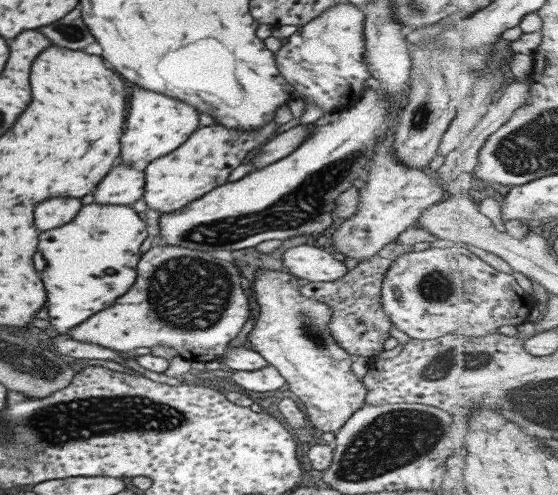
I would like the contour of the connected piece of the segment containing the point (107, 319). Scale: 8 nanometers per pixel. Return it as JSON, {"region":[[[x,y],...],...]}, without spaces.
{"region":[[[154,243],[146,253],[141,254],[140,262],[136,264],[136,280],[132,288],[122,298],[118,296],[112,306],[84,319],[78,326],[68,329],[66,334],[72,340],[98,344],[120,355],[135,348],[166,346],[173,348],[184,360],[215,360],[225,352],[228,342],[248,320],[248,299],[240,286],[238,271],[233,263],[216,259],[211,253]]]}

